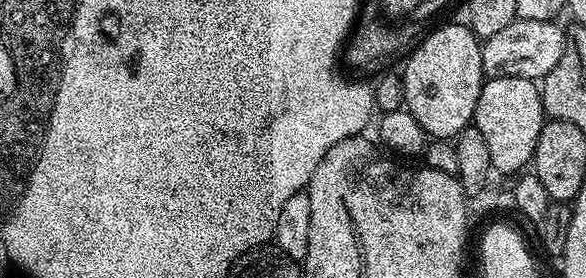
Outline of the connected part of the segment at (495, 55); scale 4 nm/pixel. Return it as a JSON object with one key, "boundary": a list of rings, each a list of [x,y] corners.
{"boundary":[[[518,18],[497,34],[484,38],[482,42],[482,71],[489,79],[507,77],[529,77],[542,79],[561,59],[566,41],[566,32],[556,22],[525,20]]]}

